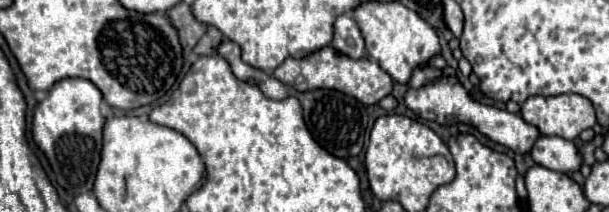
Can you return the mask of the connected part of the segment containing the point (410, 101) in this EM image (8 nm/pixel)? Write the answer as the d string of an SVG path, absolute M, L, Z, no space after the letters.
M440 78L440 80L434 80L434 82L418 88L418 90L408 90L406 92L406 106L424 120L436 120L440 124L450 124L456 118L456 122L472 124L482 134L486 134L492 142L498 142L516 154L530 152L532 146L536 144L536 140L540 138L540 130L536 126L524 122L520 114L512 114L512 112L500 110L496 106L482 106L482 104L474 102L456 78Z

